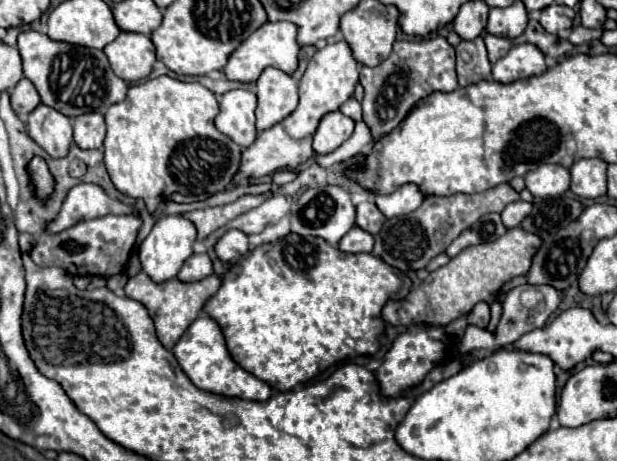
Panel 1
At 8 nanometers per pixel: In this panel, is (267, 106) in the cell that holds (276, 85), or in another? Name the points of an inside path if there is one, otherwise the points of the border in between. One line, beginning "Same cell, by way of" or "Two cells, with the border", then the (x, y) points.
Same cell, by way of (272, 99), (265, 103)

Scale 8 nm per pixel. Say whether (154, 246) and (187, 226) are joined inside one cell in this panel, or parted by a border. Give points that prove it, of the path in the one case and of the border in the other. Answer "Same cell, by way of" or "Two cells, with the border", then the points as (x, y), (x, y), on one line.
Same cell, by way of (161, 238)

